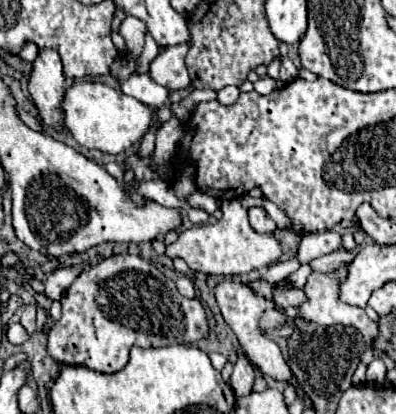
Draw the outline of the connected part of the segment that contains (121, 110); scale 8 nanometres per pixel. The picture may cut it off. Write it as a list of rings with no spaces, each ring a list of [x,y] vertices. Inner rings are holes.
[[[75,81],[71,87],[67,87],[61,101],[61,115],[63,127],[79,145],[111,155],[117,155],[139,141],[153,121],[153,111],[147,105],[99,81]]]

